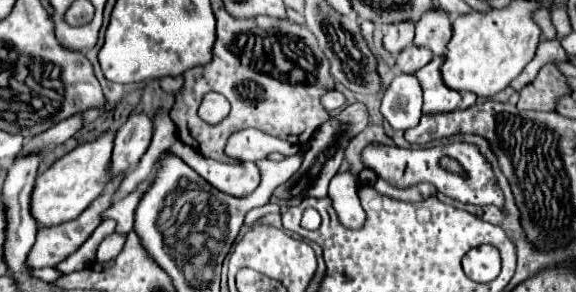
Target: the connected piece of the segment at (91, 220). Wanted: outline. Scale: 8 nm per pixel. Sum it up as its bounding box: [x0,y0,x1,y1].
[29,177,121,269]

